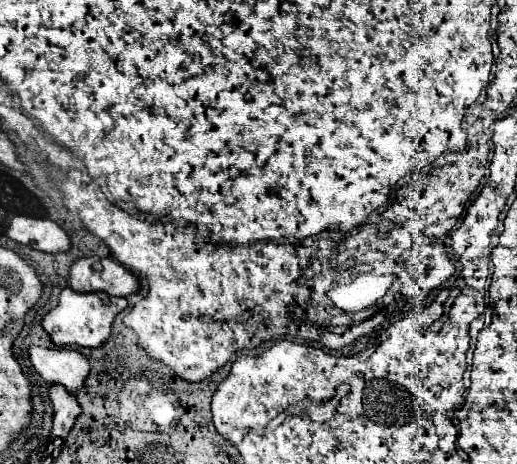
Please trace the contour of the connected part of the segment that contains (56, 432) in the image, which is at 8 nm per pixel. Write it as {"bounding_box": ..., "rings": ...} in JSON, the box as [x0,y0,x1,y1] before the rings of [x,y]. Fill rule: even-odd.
{"bounding_box":[49,386,81,438],"rings":[[[51,386],[49,394],[51,394],[51,402],[55,406],[53,432],[51,434],[55,438],[67,438],[77,416],[81,414],[81,406],[79,406],[77,398],[71,392],[67,392],[63,386]]]}

